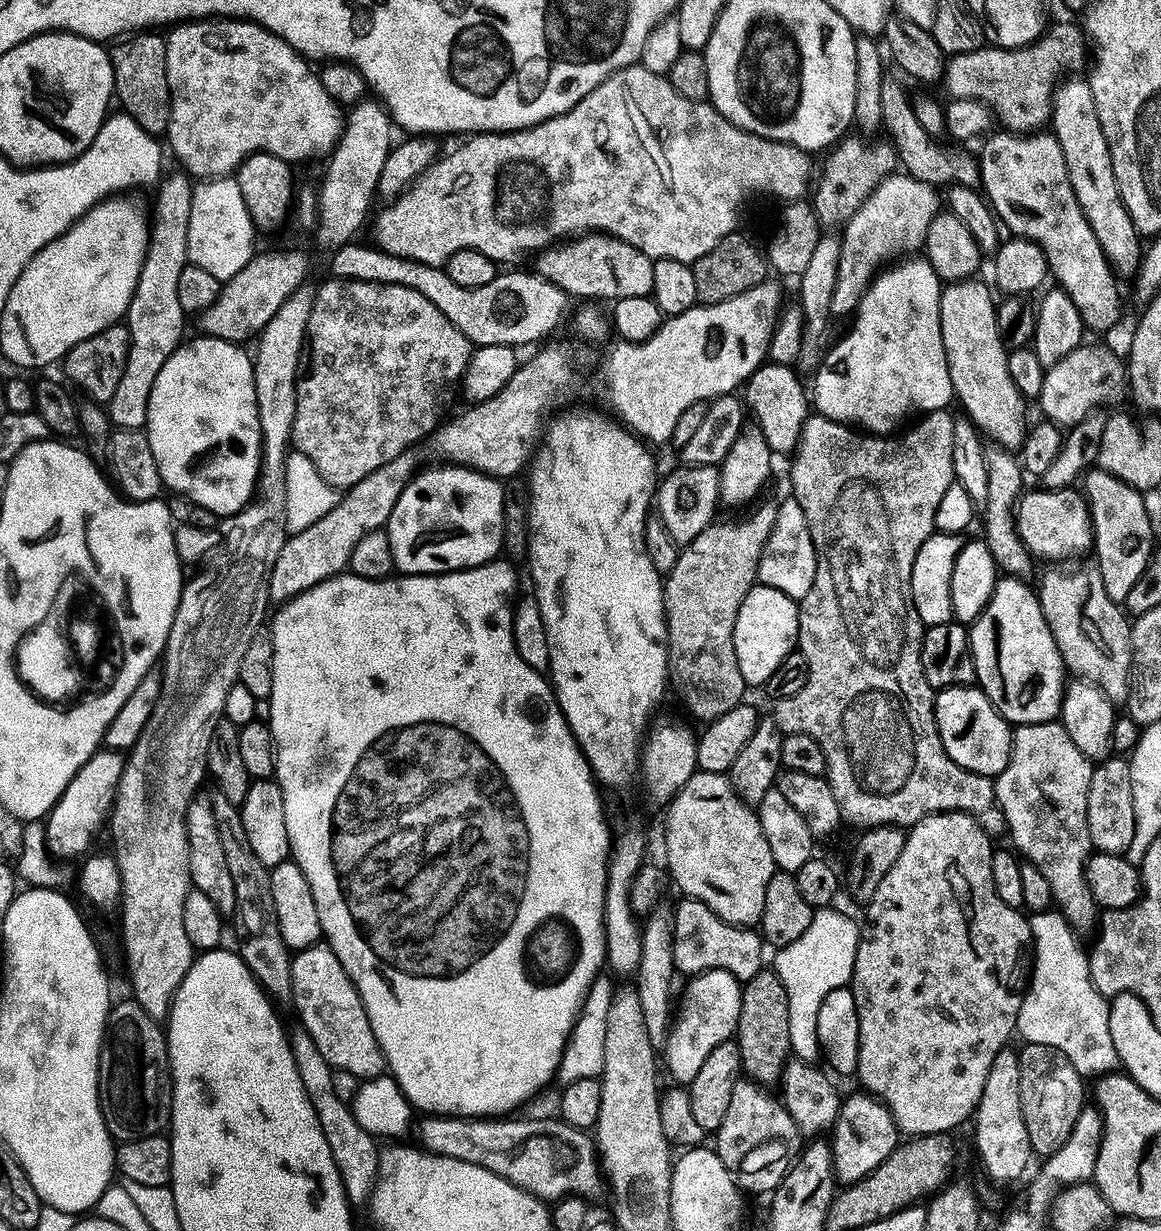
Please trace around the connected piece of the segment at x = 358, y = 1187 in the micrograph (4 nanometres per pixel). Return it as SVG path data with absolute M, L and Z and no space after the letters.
M303 1030L291 1033L290 1043L294 1062L298 1066L298 1074L302 1074L302 1086L306 1086L306 1094L310 1094L310 1102L314 1106L314 1114L318 1114L318 1122L322 1122L322 1134L326 1134L326 1142L330 1142L330 1152L334 1154L334 1162L338 1162L338 1170L342 1174L344 1189L348 1201L354 1206L367 1205L376 1191L376 1179L380 1176L380 1154L377 1137L370 1135L362 1126L358 1126L358 1118L352 1113L350 1104L338 1098L334 1090L334 1070L326 1058L322 1058L322 1050L318 1050L318 1042L310 1038Z

